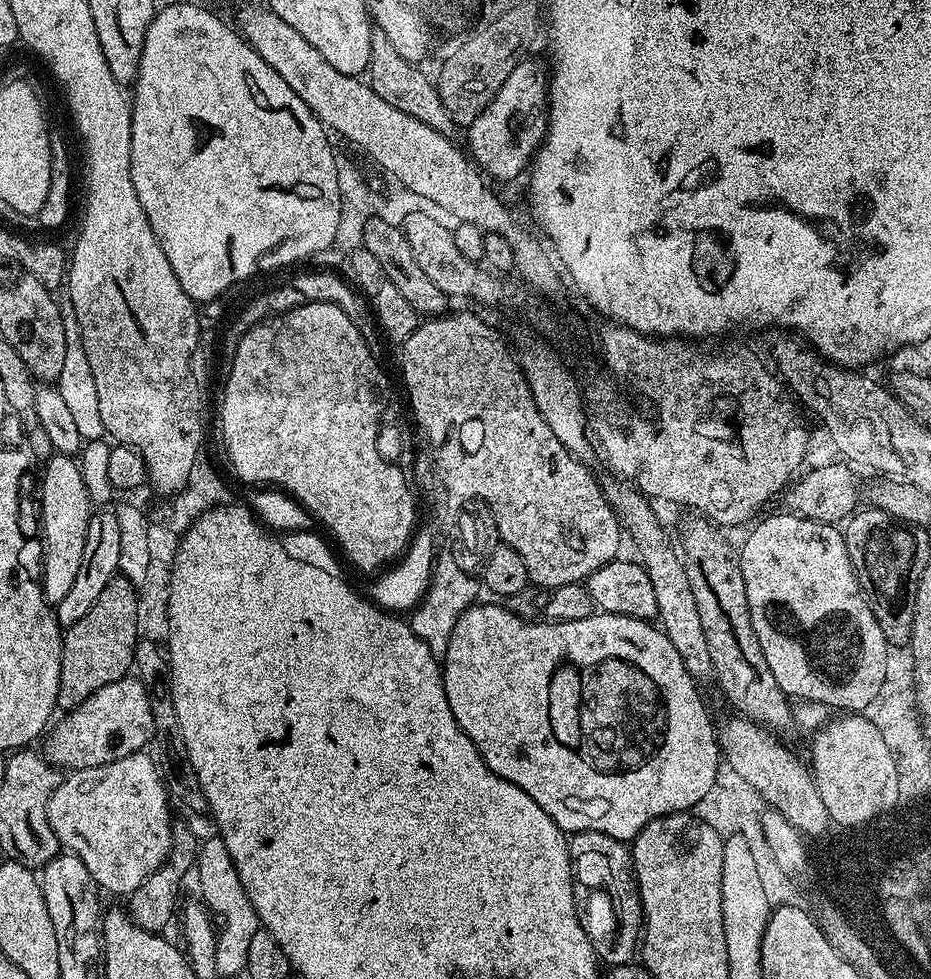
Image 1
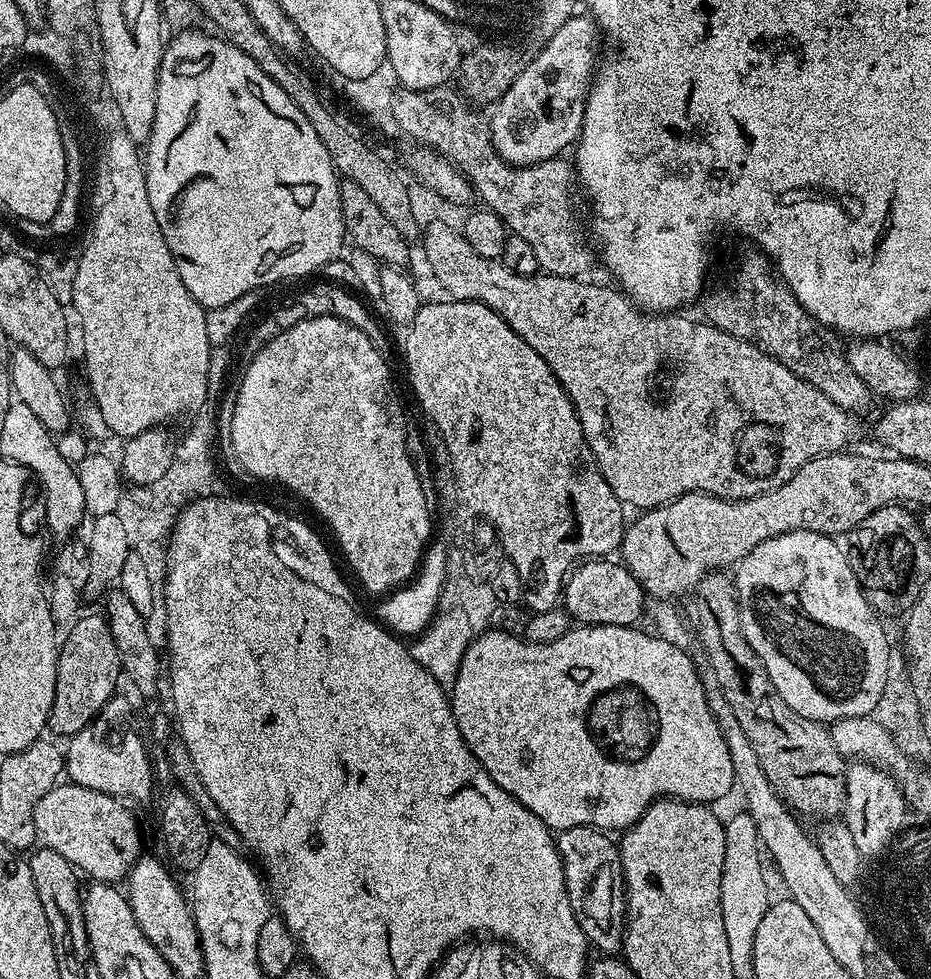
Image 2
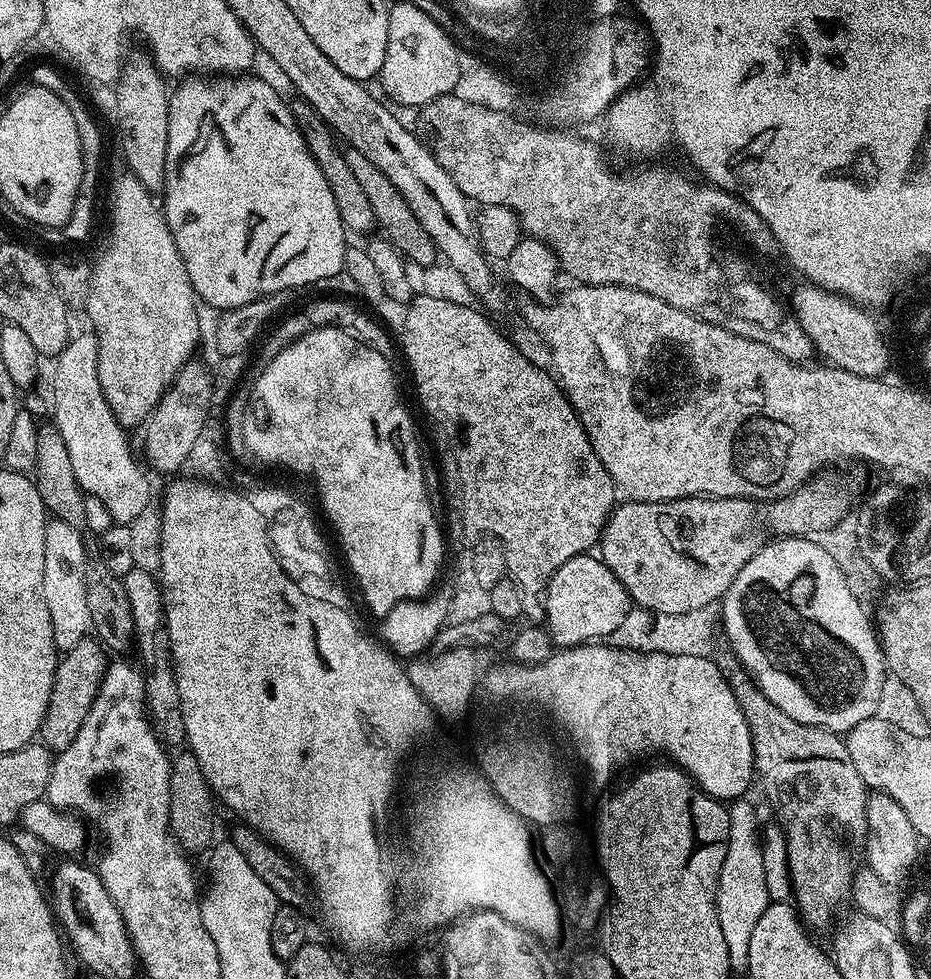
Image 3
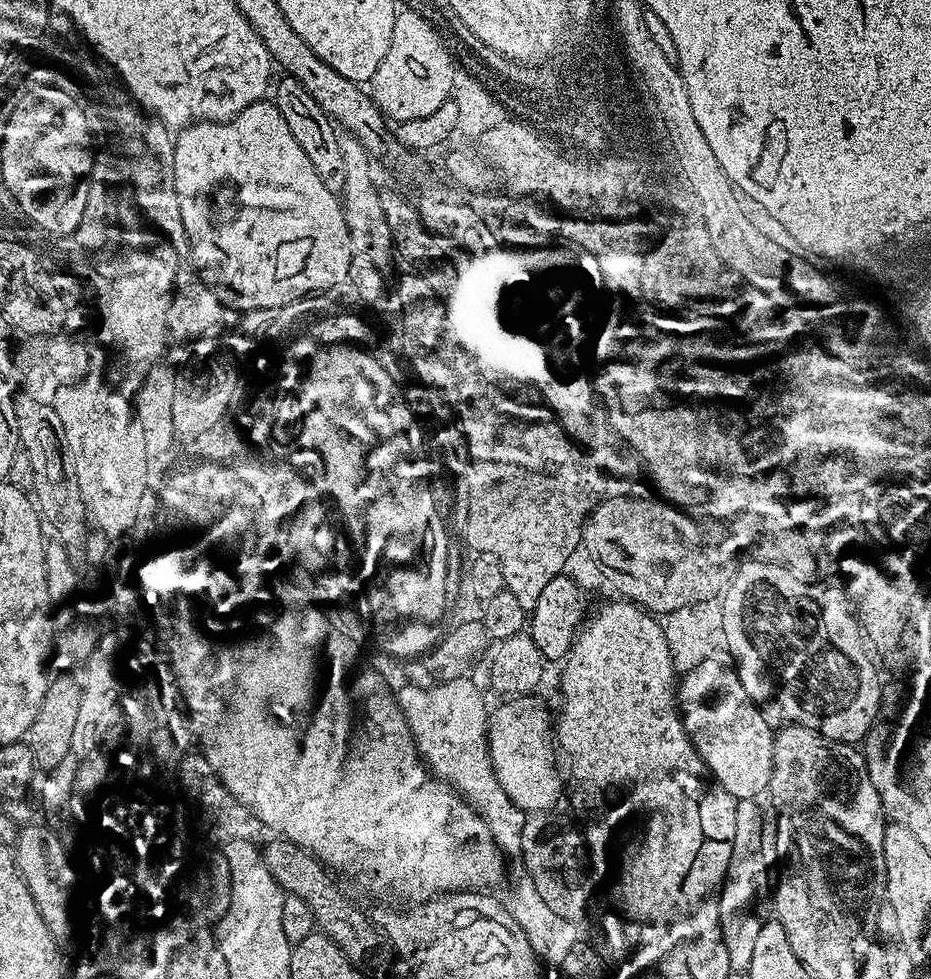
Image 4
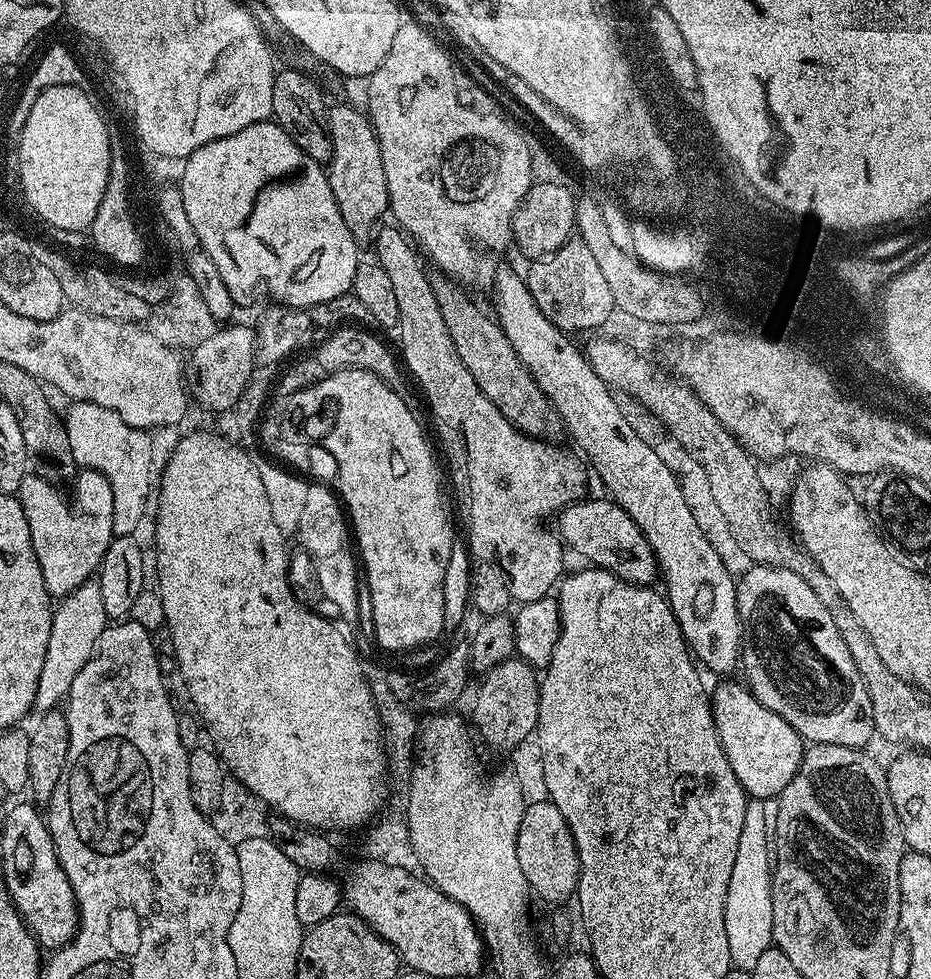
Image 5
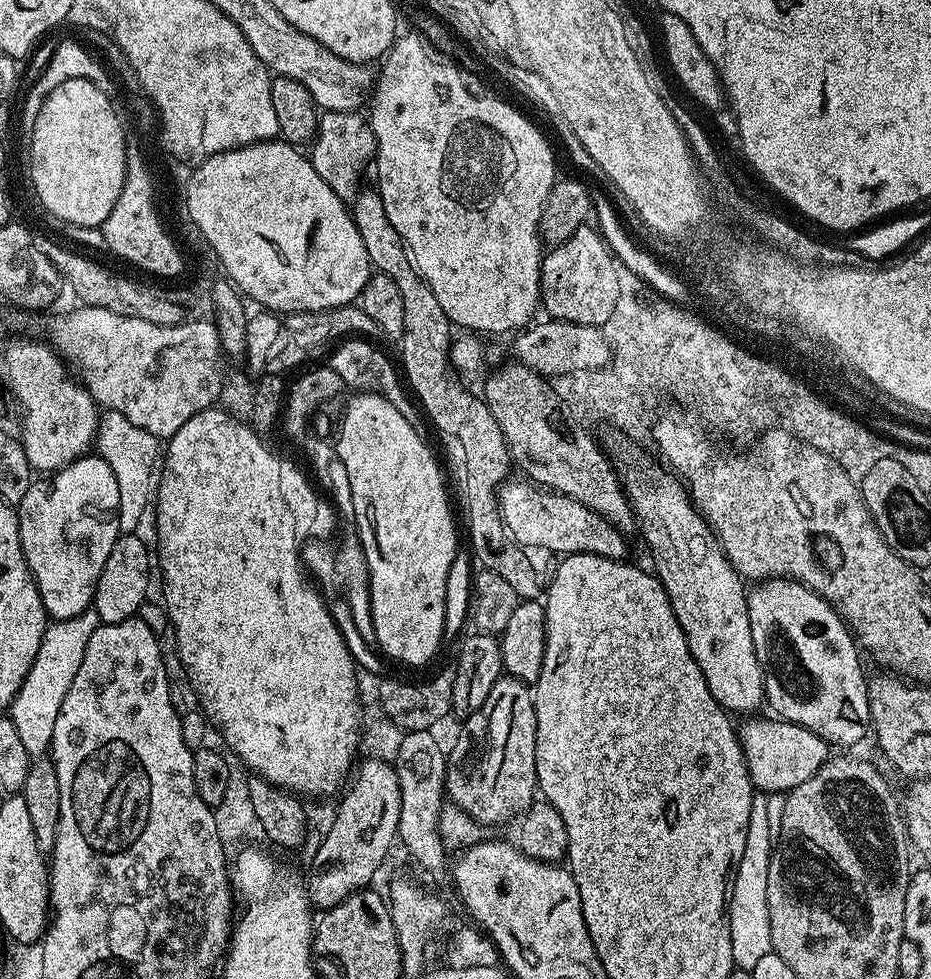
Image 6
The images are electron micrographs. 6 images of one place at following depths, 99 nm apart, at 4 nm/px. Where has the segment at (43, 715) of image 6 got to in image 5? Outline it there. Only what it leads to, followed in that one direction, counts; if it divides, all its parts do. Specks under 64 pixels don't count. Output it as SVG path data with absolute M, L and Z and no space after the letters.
M95 579L87 580L78 590L72 591L57 603L52 615L46 661L42 664L38 692L35 695L35 707L39 711L53 711L59 705L57 703L67 697L74 678L92 657L98 638L101 637L102 630L107 628L109 620L110 613L105 608L100 583Z

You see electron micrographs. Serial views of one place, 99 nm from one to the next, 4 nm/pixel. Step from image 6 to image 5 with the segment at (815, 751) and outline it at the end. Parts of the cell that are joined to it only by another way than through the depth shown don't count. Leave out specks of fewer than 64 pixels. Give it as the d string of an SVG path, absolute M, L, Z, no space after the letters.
M732 678L720 684L710 692L712 701L712 717L716 719L716 729L720 745L728 756L730 770L734 770L734 778L743 786L745 792L754 800L771 801L779 797L786 786L790 786L790 778L798 774L798 766L806 751L806 741L799 736L774 710L766 710L758 698L749 692L743 683L735 684Z

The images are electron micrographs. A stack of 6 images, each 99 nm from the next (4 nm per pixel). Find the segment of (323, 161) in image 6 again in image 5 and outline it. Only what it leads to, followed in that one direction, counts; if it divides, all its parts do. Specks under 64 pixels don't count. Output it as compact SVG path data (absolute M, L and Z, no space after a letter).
M332 104L328 110L328 129L332 135L332 158L326 165L330 190L346 230L356 240L357 245L371 245L381 227L380 219L389 211L386 190L386 170L382 166L380 143L372 121L363 111L348 104Z

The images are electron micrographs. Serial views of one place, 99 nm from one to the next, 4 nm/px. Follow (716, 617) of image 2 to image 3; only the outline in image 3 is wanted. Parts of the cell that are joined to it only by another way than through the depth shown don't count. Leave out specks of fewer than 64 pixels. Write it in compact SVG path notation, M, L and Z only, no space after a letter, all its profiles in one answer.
M731 654L717 655L715 661L718 670L722 670L722 678L726 678L730 690L734 690L740 709L750 726L758 784L764 787L764 792L784 827L784 848L788 851L788 876L792 879L792 892L796 895L795 907L800 913L801 921L809 929L828 928L836 911L843 906L844 900L846 904L852 894L852 878L858 871L856 855L859 857L863 853L864 842L868 838L866 806L870 789L862 782L862 774L858 774L854 758L850 758L847 743L837 733L794 722L790 714L782 714L782 710L778 710L778 706L774 706L774 702L770 702L766 694L762 694L762 690L752 681L752 675L741 666L738 657Z

